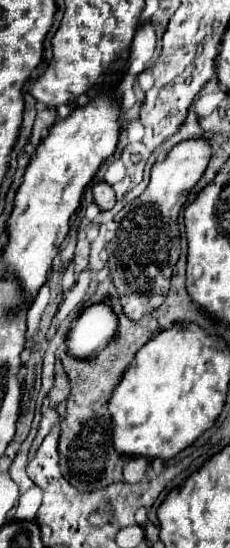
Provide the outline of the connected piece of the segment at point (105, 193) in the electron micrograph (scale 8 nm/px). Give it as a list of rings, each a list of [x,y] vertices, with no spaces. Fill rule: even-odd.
[[[96,182],[92,186],[92,194],[94,194],[94,202],[100,206],[100,210],[114,208],[116,196],[114,196],[114,190],[106,182]]]

